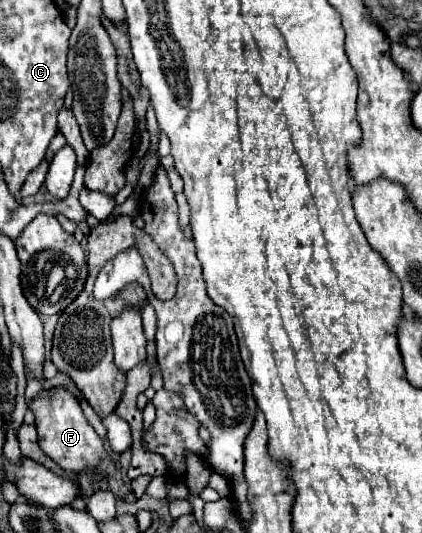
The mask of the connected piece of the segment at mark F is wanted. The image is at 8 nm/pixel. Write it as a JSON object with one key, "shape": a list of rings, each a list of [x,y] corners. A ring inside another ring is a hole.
{"shape":[[[52,388],[48,392],[40,392],[38,396],[32,398],[30,410],[34,412],[34,418],[36,418],[34,424],[36,424],[36,430],[38,430],[38,444],[40,444],[40,448],[54,462],[58,462],[64,470],[70,470],[70,472],[78,474],[84,468],[100,466],[104,476],[114,474],[114,466],[112,464],[102,464],[108,458],[106,452],[104,452],[102,438],[94,432],[90,422],[84,418],[80,402],[78,402],[78,398],[70,390],[66,390],[66,388]]]}

